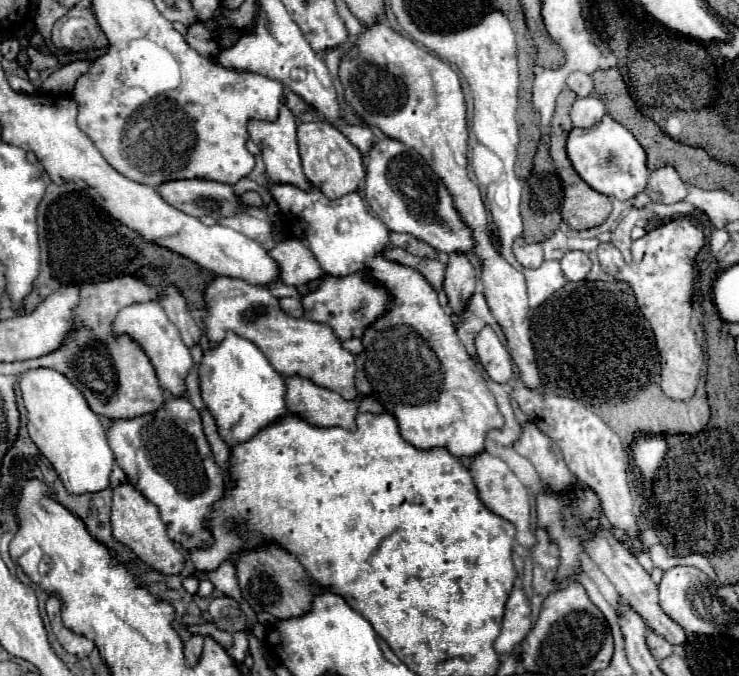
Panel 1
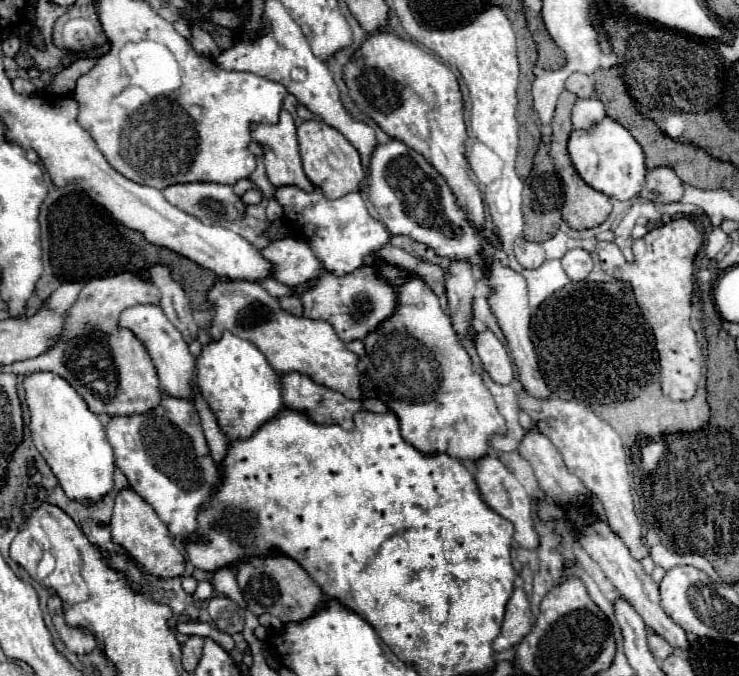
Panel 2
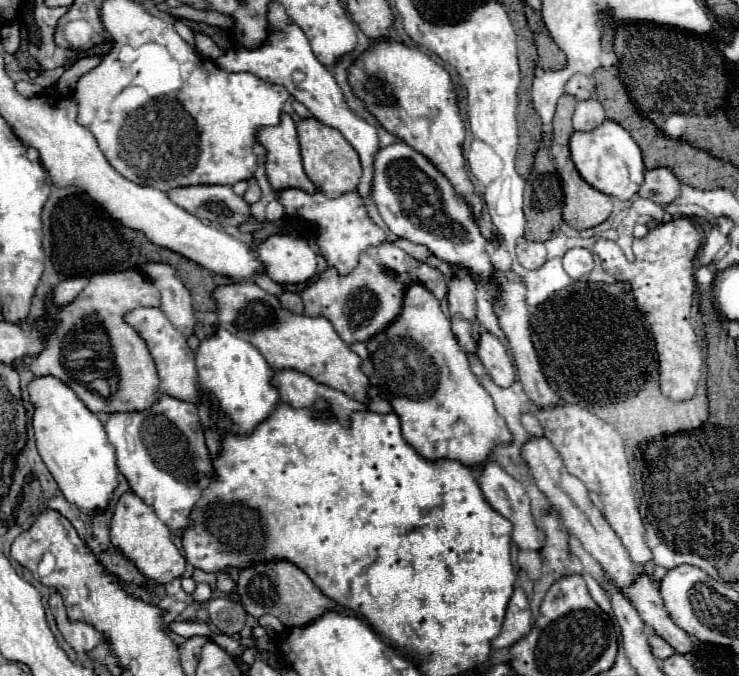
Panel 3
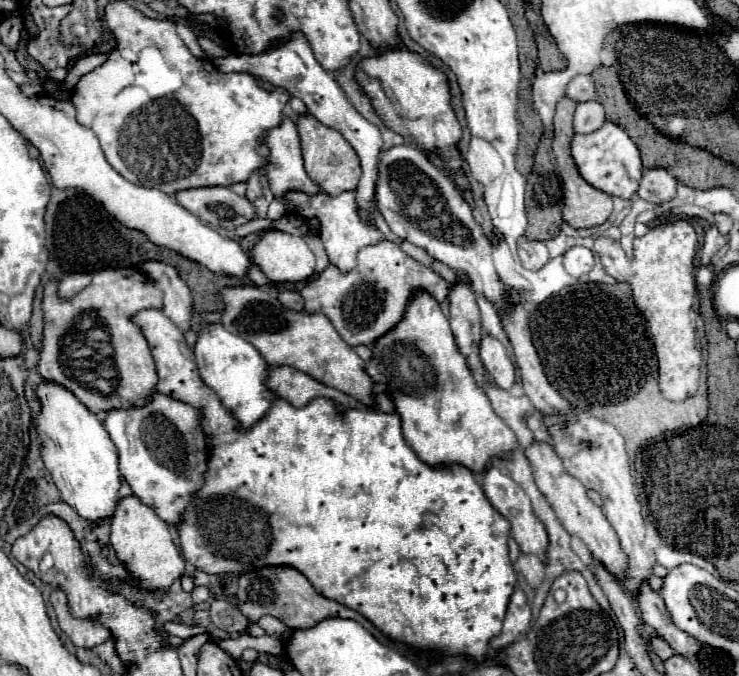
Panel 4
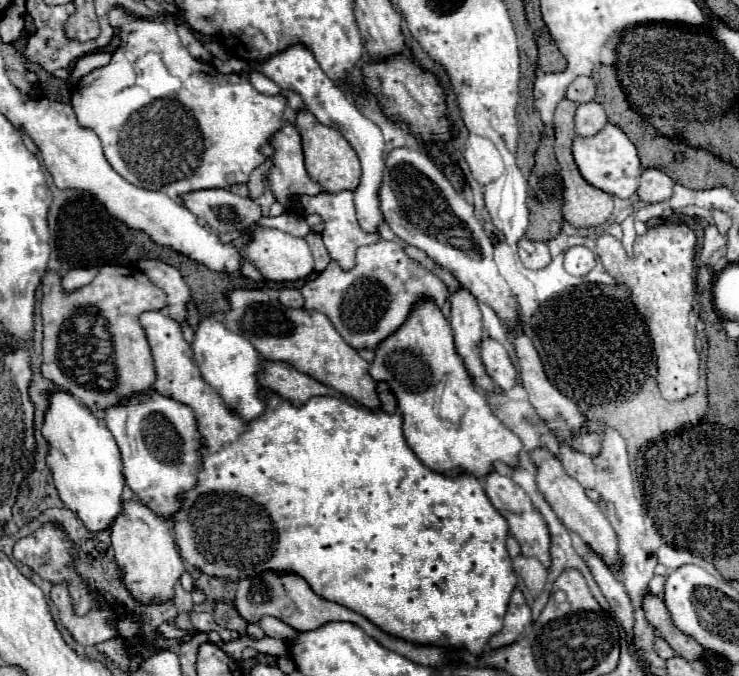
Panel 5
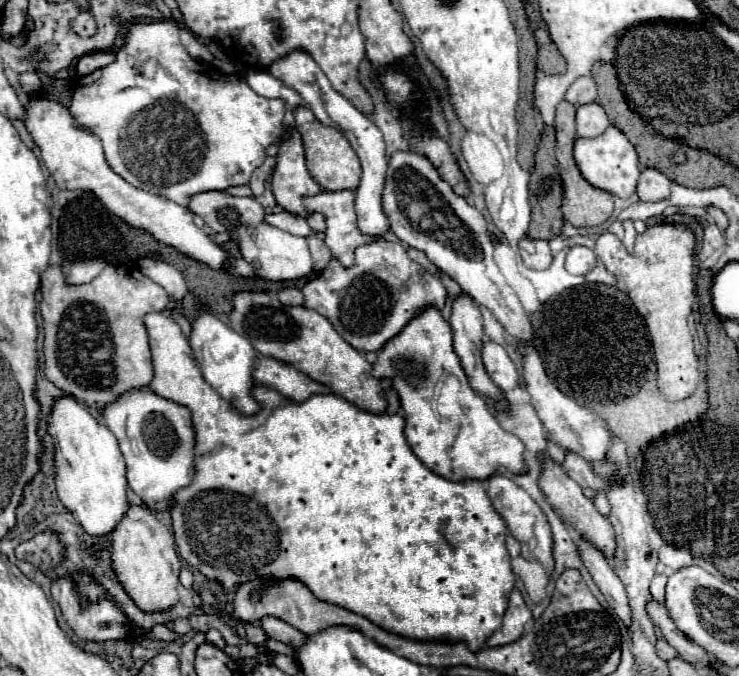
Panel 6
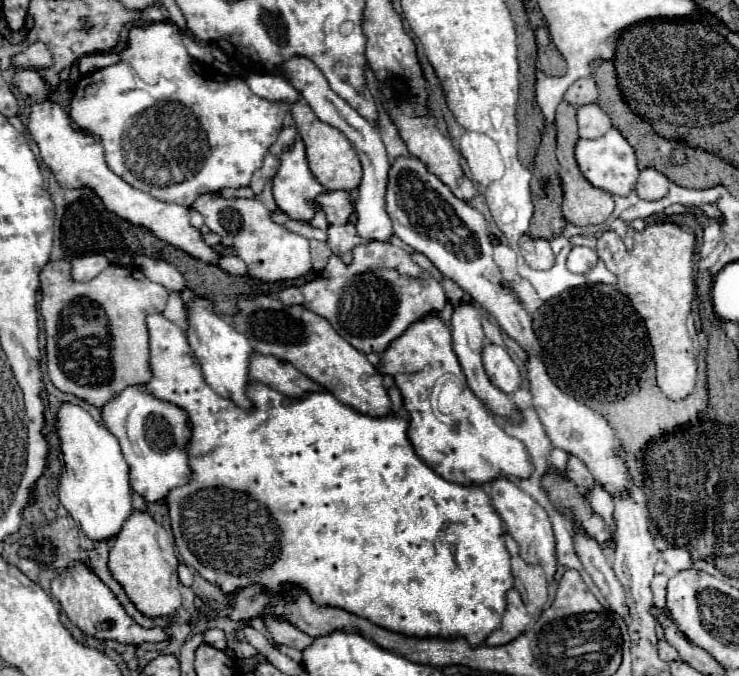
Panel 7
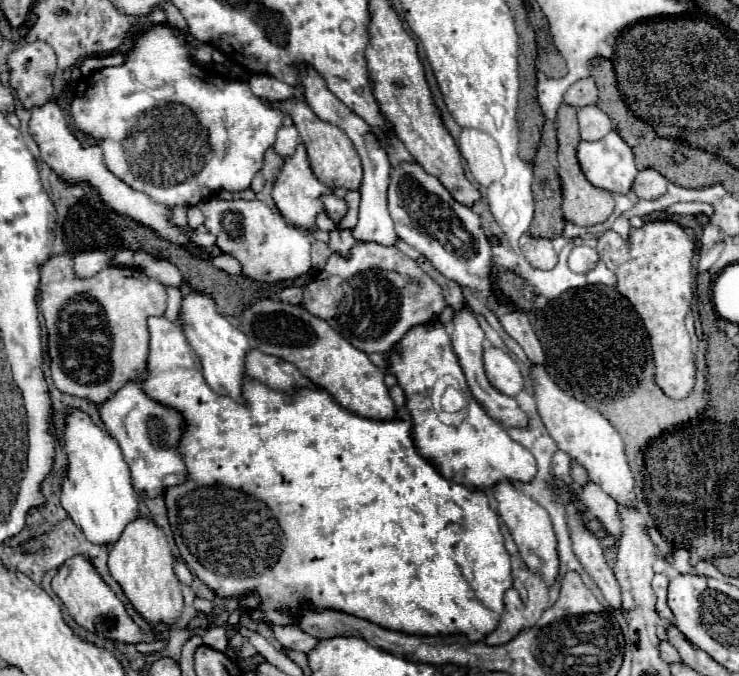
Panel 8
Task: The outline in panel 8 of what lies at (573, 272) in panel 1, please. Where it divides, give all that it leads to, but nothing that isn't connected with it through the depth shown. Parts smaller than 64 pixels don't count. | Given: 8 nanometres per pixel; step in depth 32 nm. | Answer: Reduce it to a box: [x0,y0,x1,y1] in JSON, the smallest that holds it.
[568,244,598,274]

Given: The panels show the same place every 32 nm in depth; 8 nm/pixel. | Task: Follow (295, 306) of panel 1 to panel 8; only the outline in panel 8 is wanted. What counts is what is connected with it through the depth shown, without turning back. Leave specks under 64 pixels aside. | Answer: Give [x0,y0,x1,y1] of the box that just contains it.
[280,286,302,304]

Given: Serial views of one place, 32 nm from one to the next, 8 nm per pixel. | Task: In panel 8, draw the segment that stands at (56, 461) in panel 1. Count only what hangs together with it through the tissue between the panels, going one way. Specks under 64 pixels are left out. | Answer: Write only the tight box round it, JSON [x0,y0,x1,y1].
[60,410,140,546]

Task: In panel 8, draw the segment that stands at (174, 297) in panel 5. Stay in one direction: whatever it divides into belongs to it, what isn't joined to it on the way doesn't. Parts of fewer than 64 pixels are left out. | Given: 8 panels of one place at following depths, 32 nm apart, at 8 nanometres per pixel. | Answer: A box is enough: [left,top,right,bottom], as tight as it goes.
[134,250,182,286]

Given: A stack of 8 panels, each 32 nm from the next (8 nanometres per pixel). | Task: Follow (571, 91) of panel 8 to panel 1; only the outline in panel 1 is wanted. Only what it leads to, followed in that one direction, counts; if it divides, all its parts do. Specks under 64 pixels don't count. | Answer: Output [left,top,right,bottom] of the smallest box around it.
[566,72,595,100]

